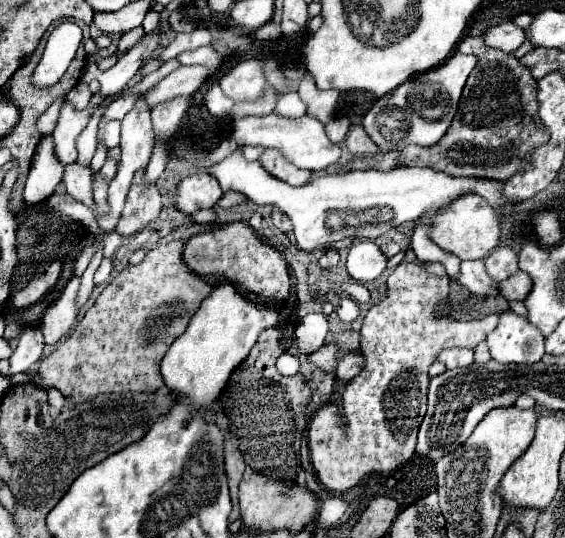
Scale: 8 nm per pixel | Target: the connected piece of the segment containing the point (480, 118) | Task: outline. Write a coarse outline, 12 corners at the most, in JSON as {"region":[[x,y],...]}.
{"region":[[513,54],[477,56],[457,118],[431,148],[355,158],[353,170],[429,166],[509,180],[549,142],[537,80]]}

